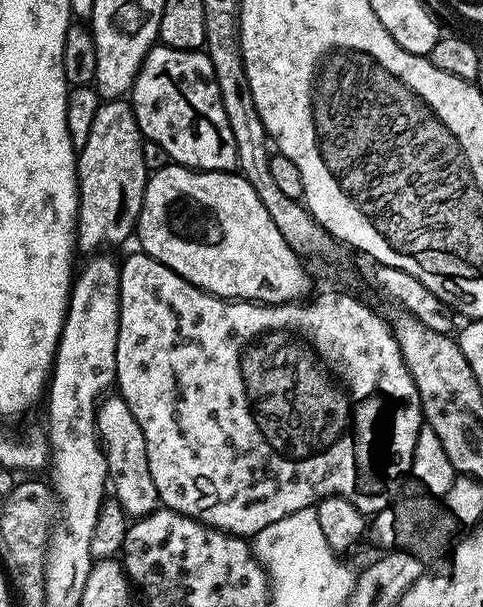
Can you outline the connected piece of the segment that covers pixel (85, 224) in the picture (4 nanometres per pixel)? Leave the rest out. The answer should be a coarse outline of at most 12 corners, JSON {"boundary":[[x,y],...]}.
{"boundary":[[126,98],[100,102],[78,148],[75,241],[132,238],[149,172]]}

